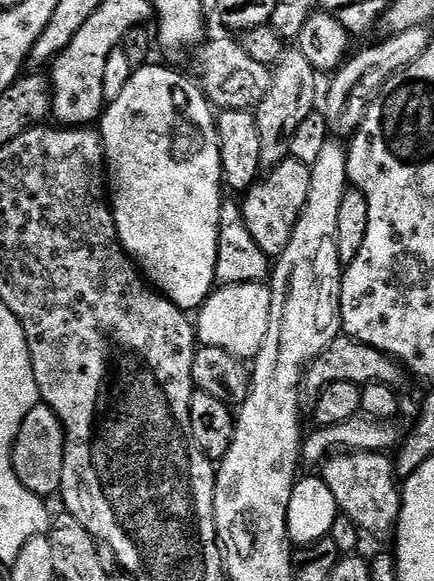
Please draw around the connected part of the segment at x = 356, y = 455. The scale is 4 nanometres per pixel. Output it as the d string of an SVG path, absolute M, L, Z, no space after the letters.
M377 451L335 453L321 464L320 478L328 485L328 489L332 489L339 512L359 532L366 534L367 531L370 535L395 534L402 508L402 492L389 454Z

